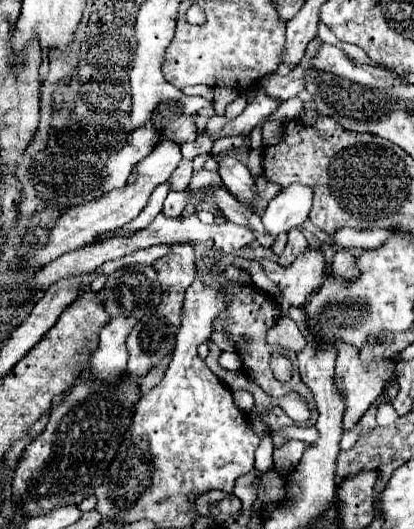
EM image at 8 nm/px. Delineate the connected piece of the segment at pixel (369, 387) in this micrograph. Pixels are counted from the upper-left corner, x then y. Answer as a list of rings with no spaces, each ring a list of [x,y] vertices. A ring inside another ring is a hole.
[[[337,340],[337,348],[339,348],[339,356],[337,356],[337,366],[335,366],[335,380],[337,380],[339,390],[345,396],[345,404],[349,406],[343,416],[343,428],[349,430],[359,422],[359,418],[367,412],[367,408],[377,400],[377,396],[381,394],[381,390],[387,384],[387,378],[393,376],[395,366],[391,360],[363,364],[359,360],[359,348],[353,344],[345,344],[343,340]]]

